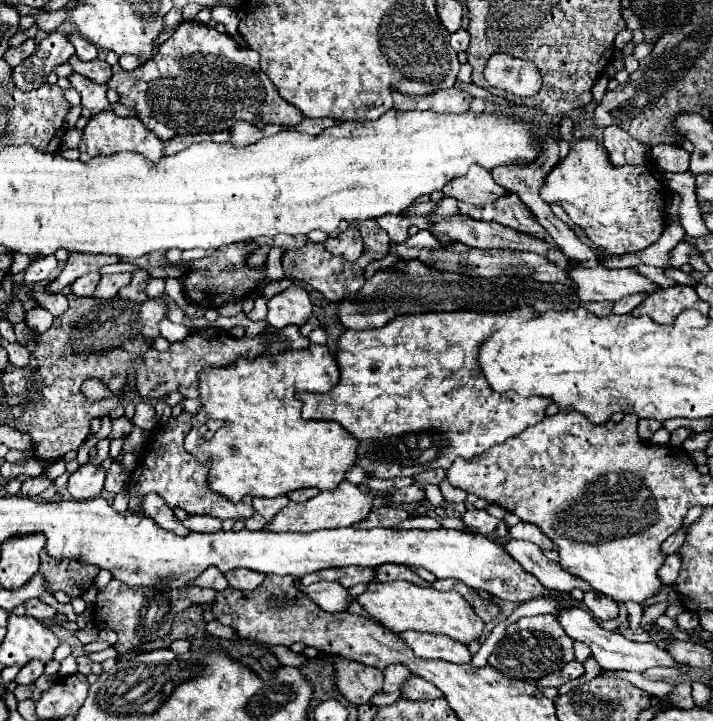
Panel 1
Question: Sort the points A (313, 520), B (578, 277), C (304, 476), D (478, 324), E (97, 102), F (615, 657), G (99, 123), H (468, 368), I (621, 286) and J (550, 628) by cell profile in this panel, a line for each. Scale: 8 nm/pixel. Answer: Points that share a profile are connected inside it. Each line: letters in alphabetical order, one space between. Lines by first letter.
A
B I
C
D H
E
F
G
J

